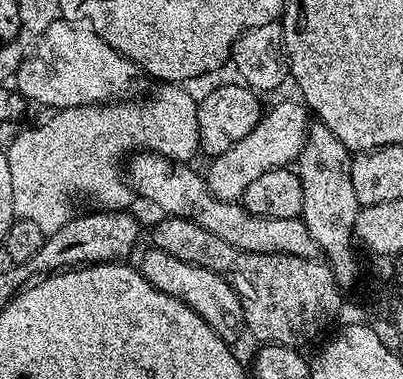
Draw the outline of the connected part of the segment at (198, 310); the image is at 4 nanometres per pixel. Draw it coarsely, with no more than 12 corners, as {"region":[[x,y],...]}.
{"region":[[155,247],[146,283],[186,303],[223,341],[245,336],[234,287]]}

